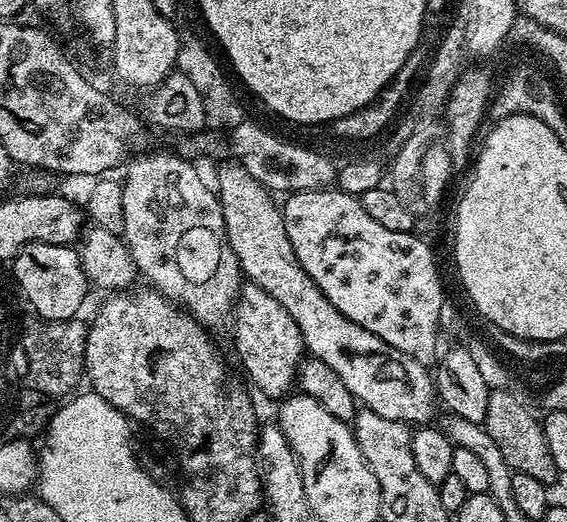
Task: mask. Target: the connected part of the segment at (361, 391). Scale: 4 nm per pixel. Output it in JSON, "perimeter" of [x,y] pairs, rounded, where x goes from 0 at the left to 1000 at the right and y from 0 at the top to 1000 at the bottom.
{"perimeter":[[[400,308],[384,326],[381,370],[384,389],[395,406],[395,437],[402,452],[402,467],[409,483],[416,483],[420,511],[425,513],[432,538],[439,546],[466,552],[466,559],[473,559],[473,567],[480,567],[480,575],[489,575],[501,588],[501,598],[508,598],[508,605],[522,613],[522,628],[529,628],[538,676],[549,686],[561,686],[571,697],[578,697],[578,705],[586,705],[586,713],[593,713],[593,720],[607,728],[614,751],[621,751],[626,772],[637,774],[683,805],[714,812],[757,810],[764,803],[758,799],[765,793],[769,745],[767,718],[758,709],[751,711],[753,695],[735,693],[727,682],[691,669],[684,659],[677,659],[677,651],[670,651],[670,644],[649,636],[649,628],[635,628],[593,590],[586,590],[578,567],[564,559],[564,552],[543,529],[543,521],[536,521],[529,498],[522,498],[522,483],[515,483],[515,460],[508,460],[508,444],[501,437],[497,404],[492,389],[481,387],[478,366],[446,343],[423,310]]]}

